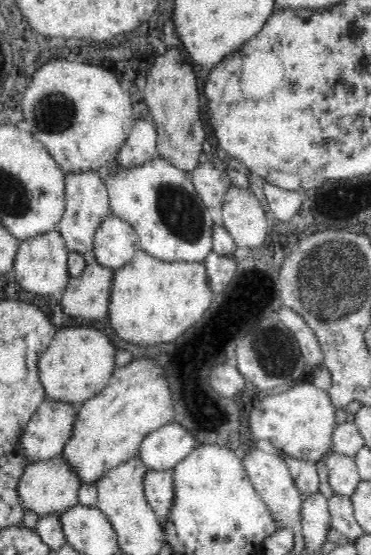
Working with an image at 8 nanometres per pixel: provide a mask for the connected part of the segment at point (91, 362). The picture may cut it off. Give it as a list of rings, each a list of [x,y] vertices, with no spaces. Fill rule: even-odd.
[[[98,325],[94,328],[64,328],[55,332],[38,364],[39,381],[46,398],[79,406],[98,395],[108,385],[114,372],[114,354],[117,349],[118,345],[114,341],[110,342]]]

